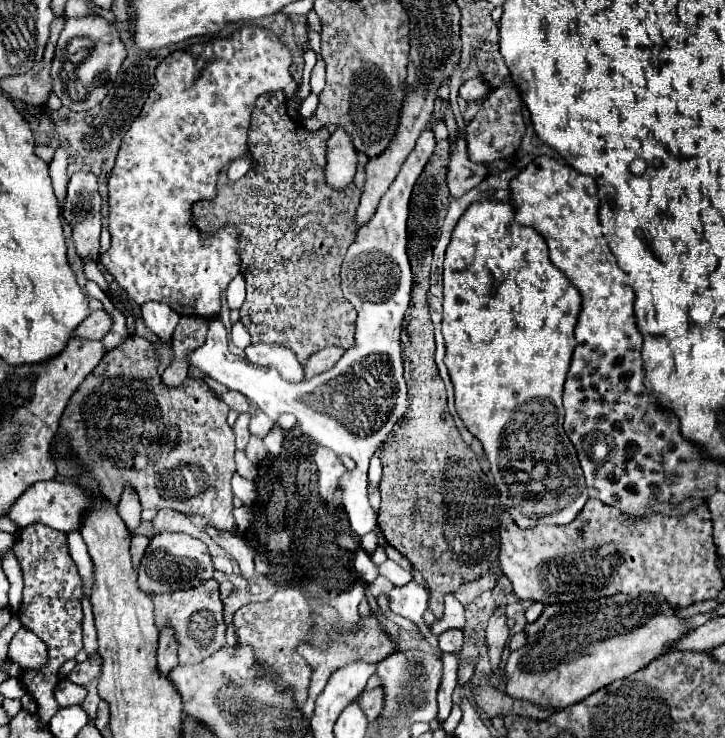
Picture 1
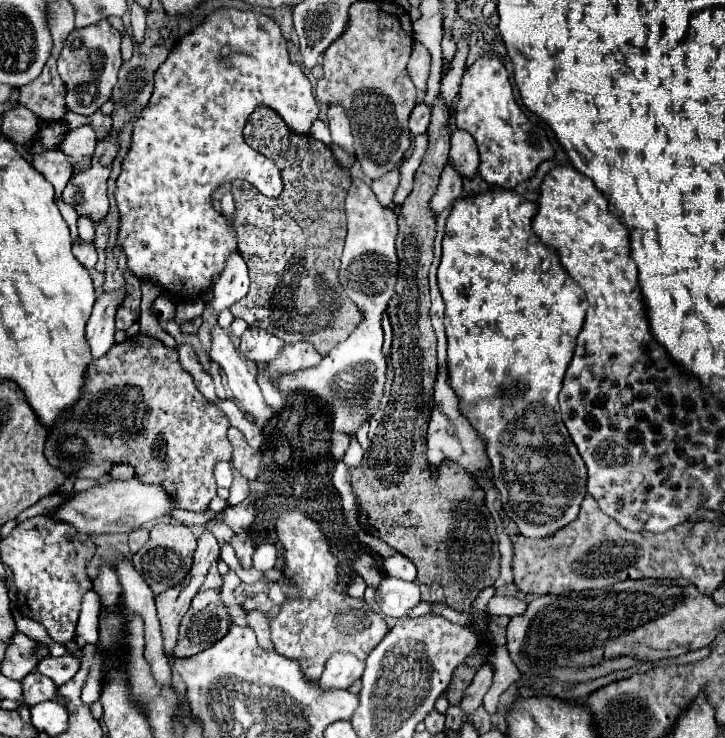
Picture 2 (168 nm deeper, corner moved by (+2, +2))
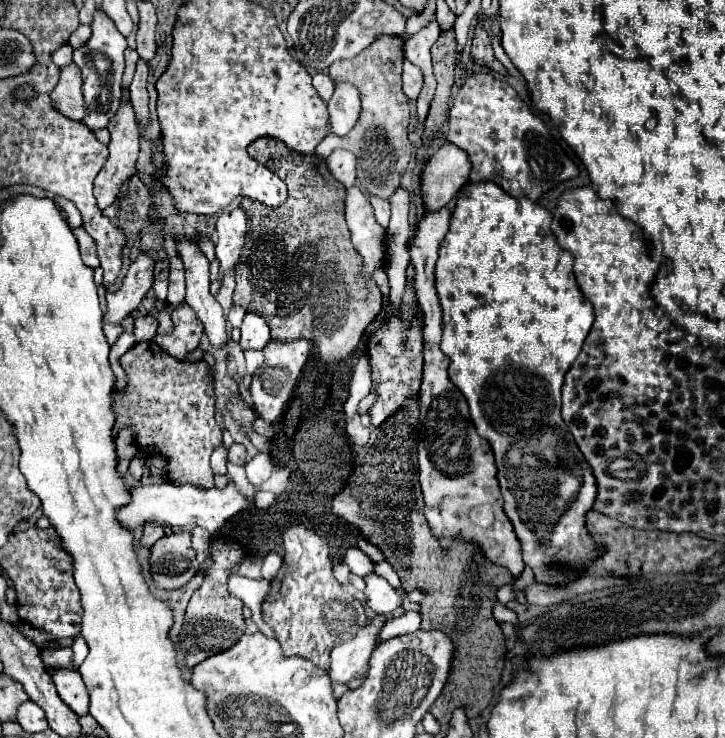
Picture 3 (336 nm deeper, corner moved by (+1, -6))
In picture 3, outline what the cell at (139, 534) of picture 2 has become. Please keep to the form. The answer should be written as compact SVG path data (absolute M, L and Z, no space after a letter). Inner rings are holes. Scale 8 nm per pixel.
M146 522L142 530L142 546L152 546L158 538L164 536L164 526L158 522Z

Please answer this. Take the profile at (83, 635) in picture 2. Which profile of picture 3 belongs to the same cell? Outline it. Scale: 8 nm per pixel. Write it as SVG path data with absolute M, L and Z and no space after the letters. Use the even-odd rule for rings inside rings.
M76 638L72 644L72 662L74 662L72 666L80 666L84 662L86 654L88 654L88 646L80 638Z

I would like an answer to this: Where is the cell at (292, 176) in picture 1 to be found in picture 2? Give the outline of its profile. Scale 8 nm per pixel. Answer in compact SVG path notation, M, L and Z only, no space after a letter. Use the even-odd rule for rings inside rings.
M257 106L245 124L245 142L253 146L259 154L267 156L281 172L283 192L277 198L261 194L253 186L239 186L239 180L233 180L233 200L235 214L233 224L239 234L239 254L249 266L251 288L247 296L235 302L229 310L235 318L245 320L251 328L261 328L287 344L293 342L311 342L321 356L327 356L331 348L343 342L359 324L361 316L355 304L343 296L343 288L337 278L339 258L343 252L343 242L347 234L347 216L345 216L345 196L351 186L349 168L337 164L331 148L311 134L289 132L285 120L273 108Z

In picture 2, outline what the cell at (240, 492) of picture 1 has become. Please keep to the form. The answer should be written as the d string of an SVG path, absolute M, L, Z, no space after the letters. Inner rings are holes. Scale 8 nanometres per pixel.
M219 462L215 466L215 480L219 488L231 488L233 482L232 465L230 462Z

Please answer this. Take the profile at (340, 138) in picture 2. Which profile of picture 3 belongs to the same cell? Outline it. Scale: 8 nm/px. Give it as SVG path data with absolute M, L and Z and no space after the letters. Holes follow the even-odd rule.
M336 84L336 90L328 102L332 132L344 136L352 130L360 116L360 92L352 84Z

